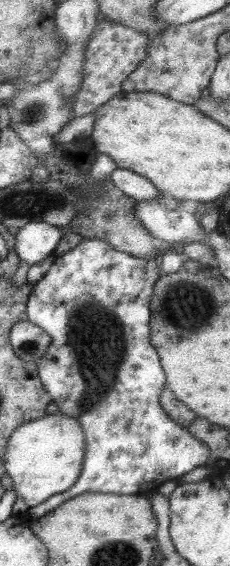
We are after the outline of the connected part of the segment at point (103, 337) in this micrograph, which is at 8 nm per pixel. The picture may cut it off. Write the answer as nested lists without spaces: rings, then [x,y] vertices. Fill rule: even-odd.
[[[82,238],[74,248],[64,252],[63,255],[56,257],[54,263],[43,275],[43,280],[40,280],[40,282],[34,286],[34,291],[30,294],[26,310],[28,320],[33,324],[39,325],[43,328],[43,332],[47,332],[50,335],[49,347],[46,348],[46,352],[42,358],[35,362],[38,365],[43,389],[49,394],[51,398],[50,403],[57,406],[58,413],[65,414],[65,416],[69,416],[70,418],[73,418],[73,420],[79,421],[84,434],[83,436],[86,440],[86,451],[85,458],[82,462],[82,472],[78,476],[78,480],[74,483],[74,486],[68,488],[65,492],[49,496],[47,500],[44,500],[41,504],[37,504],[37,506],[29,507],[27,516],[44,516],[47,512],[51,512],[51,510],[57,508],[62,502],[83,493],[142,496],[149,491],[155,490],[155,488],[163,482],[168,480],[178,481],[181,476],[187,474],[187,472],[191,472],[193,468],[199,468],[199,466],[205,465],[205,462],[209,460],[208,447],[195,438],[186,427],[179,426],[176,422],[170,420],[163,413],[163,410],[159,405],[159,396],[161,394],[161,388],[163,388],[163,384],[165,384],[165,378],[163,378],[163,370],[161,370],[159,360],[157,360],[156,349],[151,346],[149,340],[149,319],[151,318],[149,299],[153,295],[152,290],[155,280],[157,280],[157,264],[153,262],[153,258],[142,260],[141,258],[131,256],[130,253],[116,250],[112,245],[107,244],[106,241]]]

